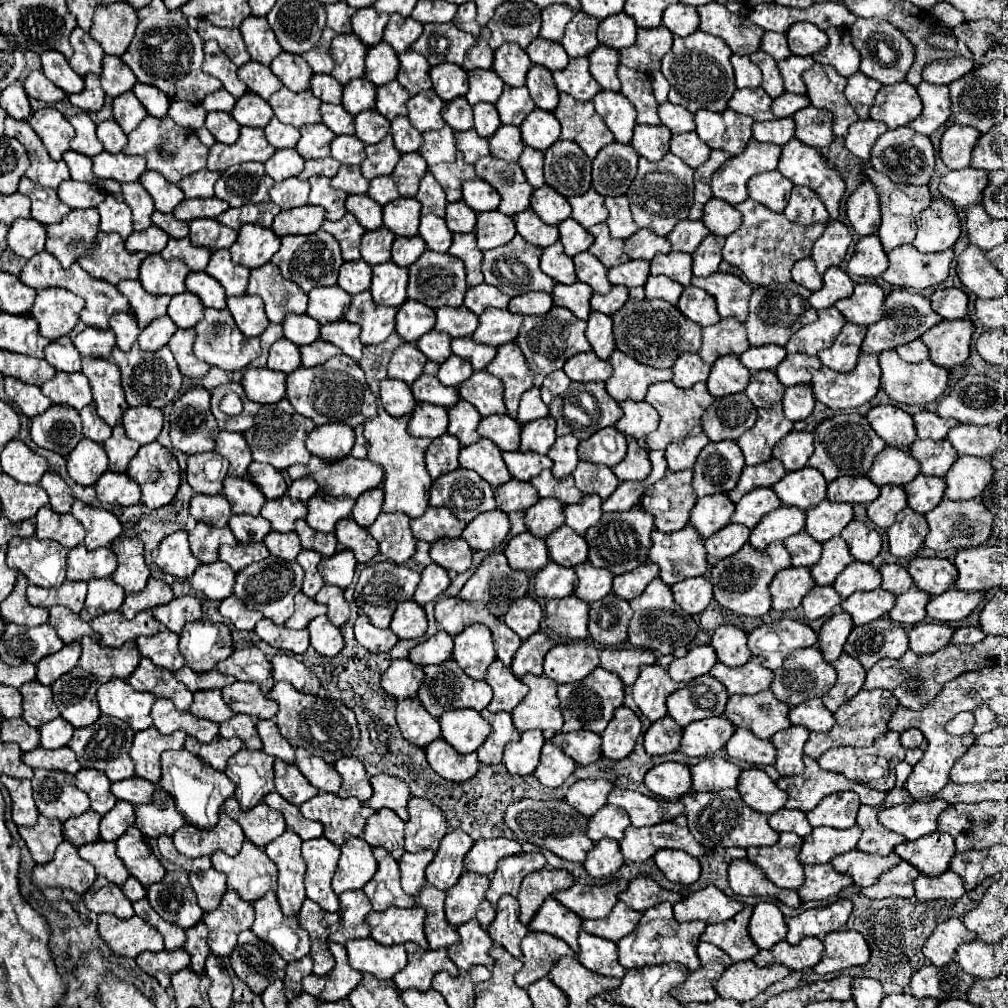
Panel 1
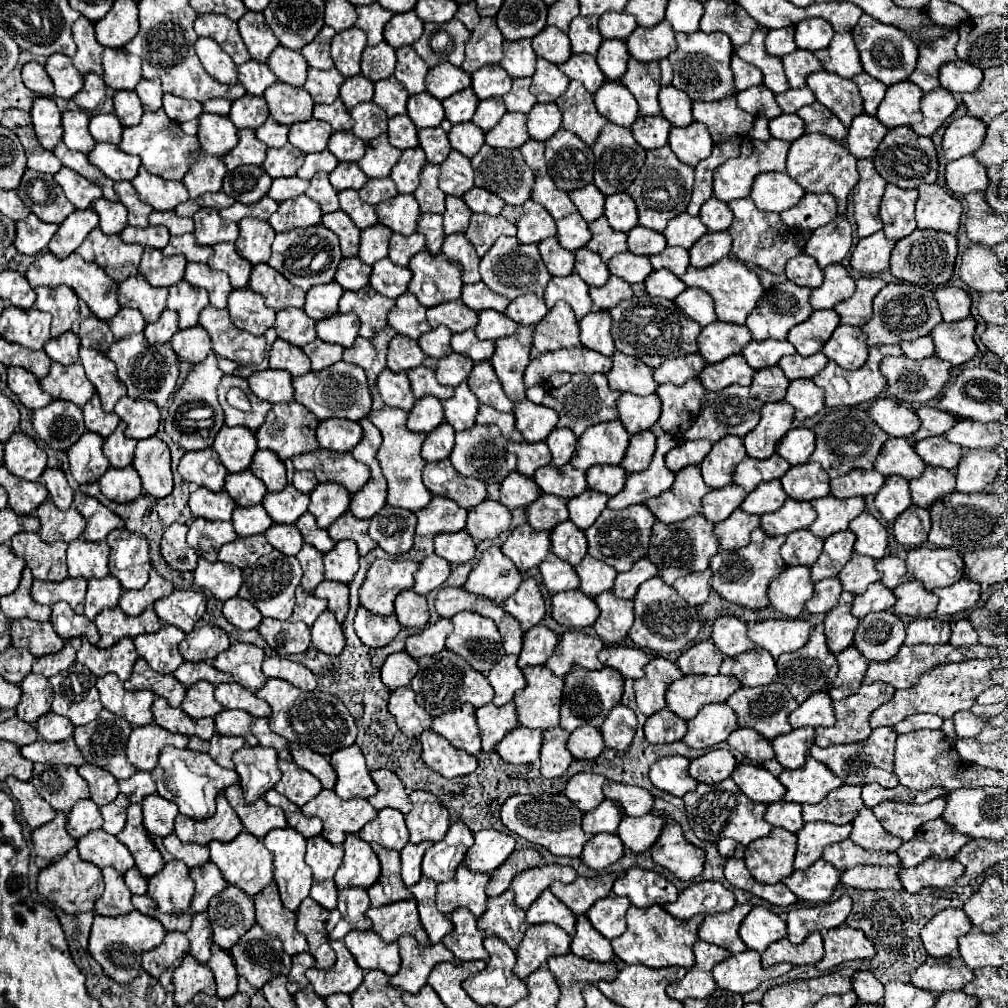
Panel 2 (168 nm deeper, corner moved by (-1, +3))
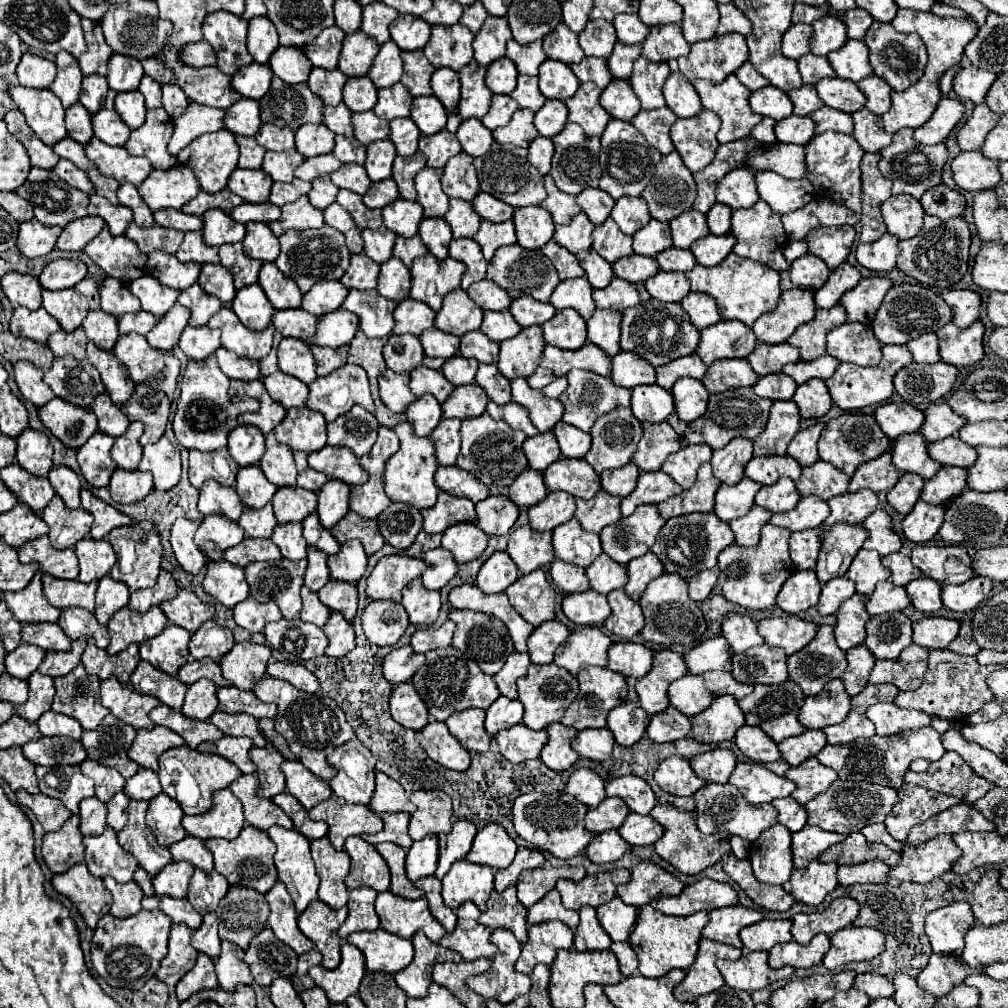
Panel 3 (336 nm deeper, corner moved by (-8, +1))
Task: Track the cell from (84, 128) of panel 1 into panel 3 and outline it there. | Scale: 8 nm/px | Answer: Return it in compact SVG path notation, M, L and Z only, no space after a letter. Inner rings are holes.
M76 102L74 106L70 106L66 110L66 130L68 130L68 136L82 146L86 142L90 142L90 138L94 136L92 116L90 116L90 112L84 110L82 104Z

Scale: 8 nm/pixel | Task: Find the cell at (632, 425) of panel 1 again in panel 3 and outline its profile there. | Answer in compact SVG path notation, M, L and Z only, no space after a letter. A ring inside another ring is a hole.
M658 384L632 390L632 414L640 422L662 422L674 412L672 394Z

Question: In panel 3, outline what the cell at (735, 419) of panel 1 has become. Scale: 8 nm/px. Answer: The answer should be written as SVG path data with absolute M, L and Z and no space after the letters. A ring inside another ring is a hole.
M734 388L734 390L714 394L714 396L710 396L706 412L700 418L696 418L694 422L688 424L688 428L684 432L684 438L690 444L704 442L712 448L722 448L736 436L744 436L744 438L752 440L766 428L770 408L772 408L772 402L756 396L752 388Z

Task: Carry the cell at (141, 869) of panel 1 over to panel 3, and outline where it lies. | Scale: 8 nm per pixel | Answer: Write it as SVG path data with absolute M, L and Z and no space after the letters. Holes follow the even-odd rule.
M132 800L128 808L128 824L118 832L118 842L134 854L134 858L140 862L140 866L150 874L156 876L162 872L162 868L172 860L172 854L168 848L162 848L152 832L146 828L144 816L148 810L146 800Z

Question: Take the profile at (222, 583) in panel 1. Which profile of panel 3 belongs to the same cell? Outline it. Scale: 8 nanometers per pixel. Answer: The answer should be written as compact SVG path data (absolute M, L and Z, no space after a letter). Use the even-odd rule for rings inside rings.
M226 560L208 562L204 576L204 592L212 594L218 602L234 608L248 596L248 582L244 578L244 568L238 568Z

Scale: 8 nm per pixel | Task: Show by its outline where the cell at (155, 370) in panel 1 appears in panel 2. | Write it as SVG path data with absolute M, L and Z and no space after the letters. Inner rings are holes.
M131 334L113 342L107 356L115 362L117 376L127 386L127 396L151 400L159 408L165 406L179 376L179 358L169 344L147 344L143 334Z

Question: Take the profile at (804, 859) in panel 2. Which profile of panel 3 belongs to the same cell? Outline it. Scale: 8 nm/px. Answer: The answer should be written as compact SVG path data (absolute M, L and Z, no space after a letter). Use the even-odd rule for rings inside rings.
M804 826L800 832L792 834L792 854L794 868L806 868L810 862L818 860L818 856L832 844L838 844L846 838L846 834L826 832L818 826Z

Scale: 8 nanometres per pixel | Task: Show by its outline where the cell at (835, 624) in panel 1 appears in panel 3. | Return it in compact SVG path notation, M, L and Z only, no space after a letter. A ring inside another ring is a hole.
M860 594L850 596L846 602L842 602L838 610L838 622L834 626L836 644L840 650L850 650L864 642L864 626L868 622L868 612L864 610L864 598Z

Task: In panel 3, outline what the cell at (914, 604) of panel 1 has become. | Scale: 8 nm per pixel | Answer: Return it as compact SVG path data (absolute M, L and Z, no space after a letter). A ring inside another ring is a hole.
M918 578L912 580L906 586L906 592L912 600L912 606L924 614L936 614L942 608L942 600L940 600L940 584L936 580L930 578Z

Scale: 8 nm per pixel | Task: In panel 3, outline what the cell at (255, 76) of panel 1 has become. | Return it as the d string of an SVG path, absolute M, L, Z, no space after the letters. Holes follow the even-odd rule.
M252 62L250 66L244 66L232 76L232 86L236 92L240 92L246 98L256 98L260 100L272 82L272 68L268 64L258 64Z

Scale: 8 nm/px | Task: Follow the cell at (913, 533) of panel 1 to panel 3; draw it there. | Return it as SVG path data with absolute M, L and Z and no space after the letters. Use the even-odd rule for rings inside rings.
M918 500L914 510L902 520L902 530L912 544L924 544L936 536L942 522L944 506L934 506Z

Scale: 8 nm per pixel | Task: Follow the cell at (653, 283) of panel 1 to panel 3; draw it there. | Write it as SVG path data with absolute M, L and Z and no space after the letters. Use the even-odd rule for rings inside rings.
M660 270L656 276L646 280L646 290L660 302L682 302L682 298L690 292L690 282L682 272Z

